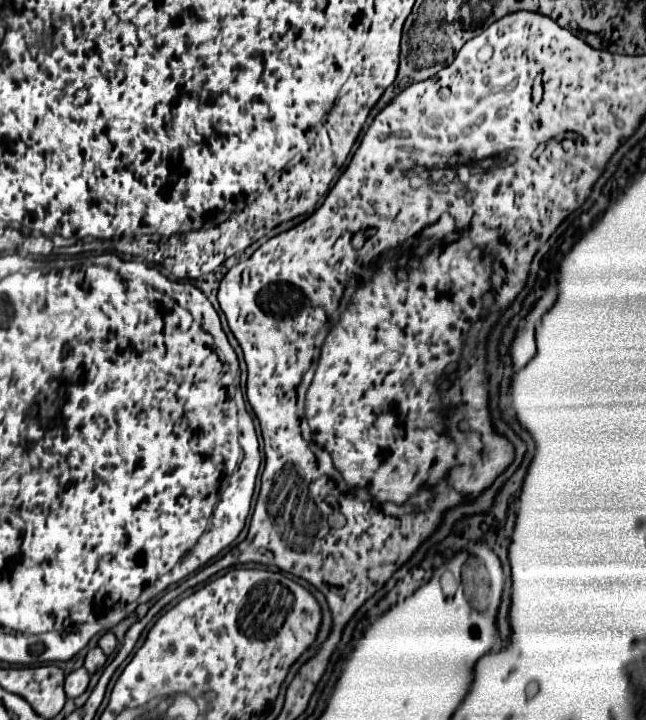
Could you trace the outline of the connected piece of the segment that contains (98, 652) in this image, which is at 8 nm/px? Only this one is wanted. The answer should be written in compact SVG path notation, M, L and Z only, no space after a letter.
M91 648L87 652L87 658L85 658L85 668L89 670L89 674L95 674L99 668L103 668L107 662L107 656L103 654L101 648Z

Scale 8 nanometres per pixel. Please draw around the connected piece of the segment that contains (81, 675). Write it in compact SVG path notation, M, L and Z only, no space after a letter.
M79 668L75 672L71 672L67 678L65 678L65 694L67 698L77 698L81 696L89 686L89 674L85 668Z

